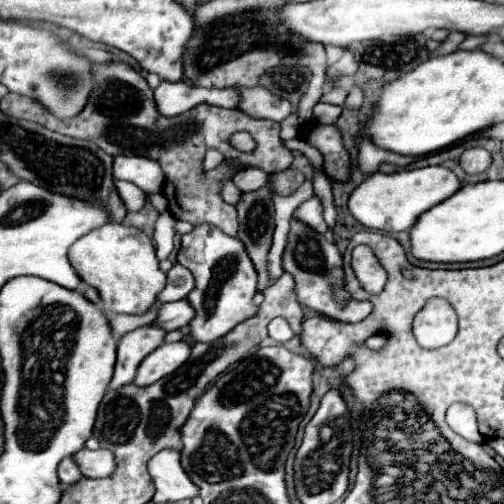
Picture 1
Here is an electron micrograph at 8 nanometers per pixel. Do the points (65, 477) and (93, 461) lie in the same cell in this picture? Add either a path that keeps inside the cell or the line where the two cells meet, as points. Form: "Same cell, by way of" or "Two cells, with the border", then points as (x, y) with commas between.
Two cells, with the border (72, 456), (73, 461), (78, 465), (78, 468), (80, 469), (80, 472), (82, 473), (84, 480)

